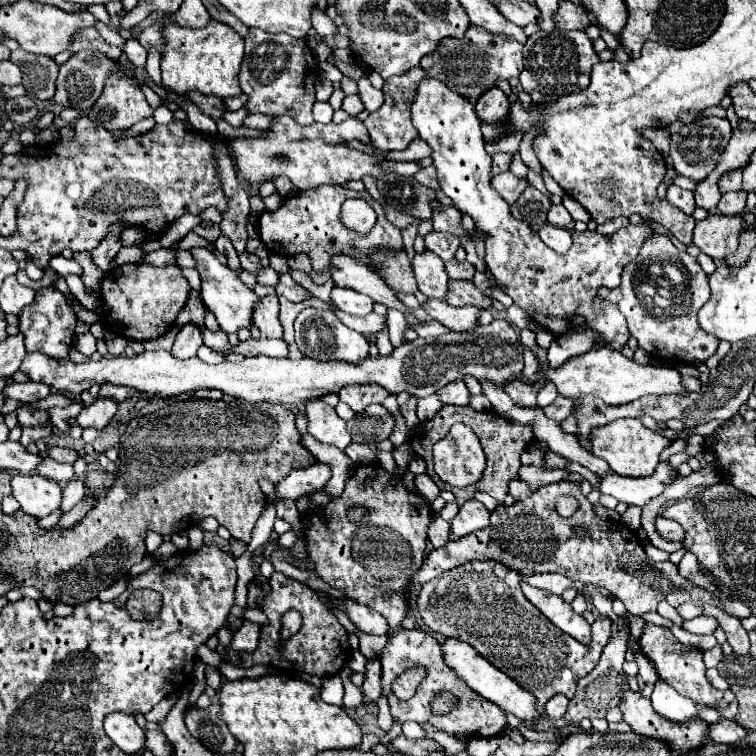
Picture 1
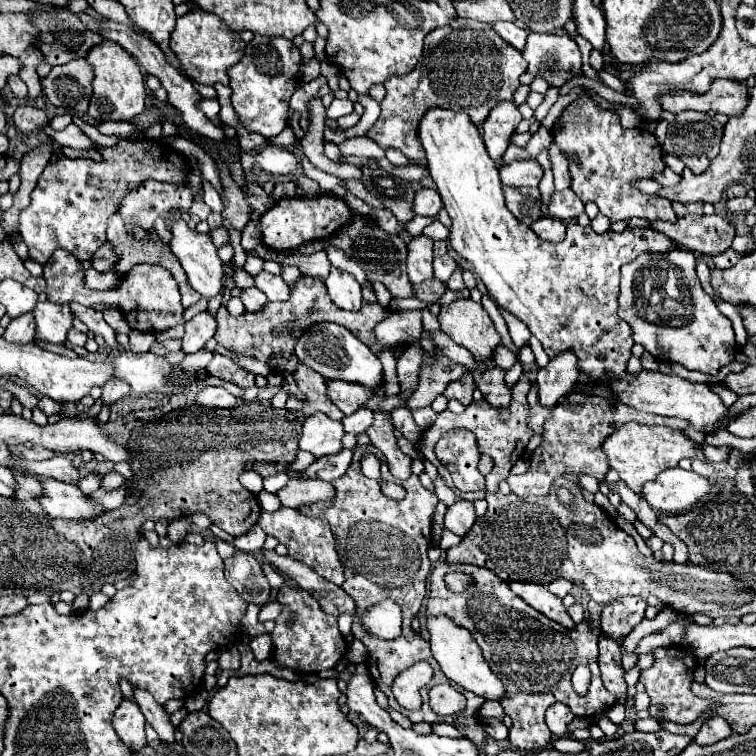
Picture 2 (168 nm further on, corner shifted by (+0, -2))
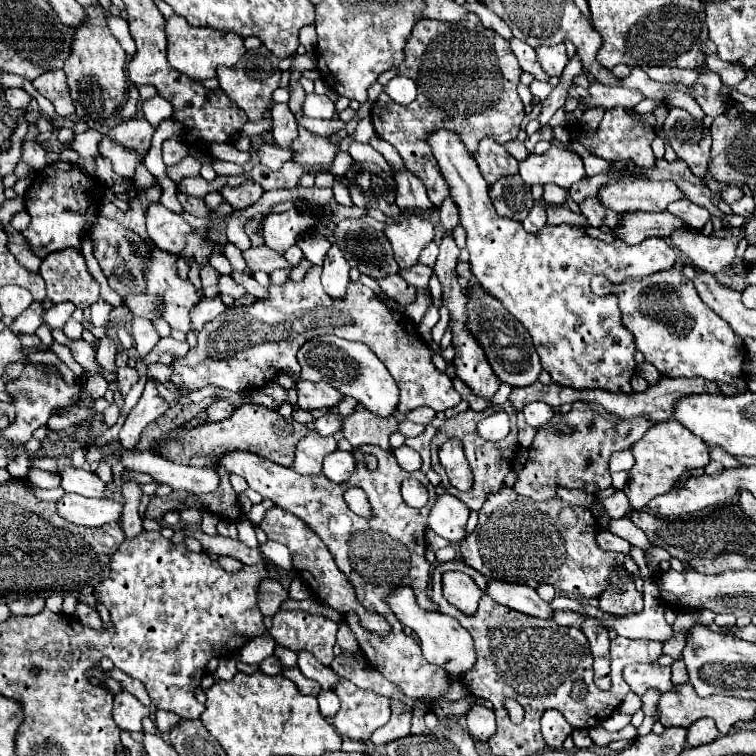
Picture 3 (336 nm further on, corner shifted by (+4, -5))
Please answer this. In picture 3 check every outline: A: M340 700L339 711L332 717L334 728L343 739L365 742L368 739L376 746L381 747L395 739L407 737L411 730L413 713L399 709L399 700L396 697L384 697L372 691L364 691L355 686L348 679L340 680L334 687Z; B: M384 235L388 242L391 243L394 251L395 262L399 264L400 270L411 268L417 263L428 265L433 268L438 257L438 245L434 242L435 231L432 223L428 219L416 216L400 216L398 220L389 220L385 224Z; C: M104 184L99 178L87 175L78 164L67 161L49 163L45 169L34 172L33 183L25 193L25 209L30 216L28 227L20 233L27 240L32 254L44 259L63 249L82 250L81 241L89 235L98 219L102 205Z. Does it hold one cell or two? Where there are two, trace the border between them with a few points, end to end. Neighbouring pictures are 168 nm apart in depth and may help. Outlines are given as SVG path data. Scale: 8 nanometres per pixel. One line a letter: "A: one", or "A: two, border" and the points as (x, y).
A: two, border (390, 698), (389, 708), (391, 713), (389, 718), (370, 735), (370, 738)
B: two, border (433, 241), (431, 240), (420, 251), (418, 256), (419, 262)
C: one

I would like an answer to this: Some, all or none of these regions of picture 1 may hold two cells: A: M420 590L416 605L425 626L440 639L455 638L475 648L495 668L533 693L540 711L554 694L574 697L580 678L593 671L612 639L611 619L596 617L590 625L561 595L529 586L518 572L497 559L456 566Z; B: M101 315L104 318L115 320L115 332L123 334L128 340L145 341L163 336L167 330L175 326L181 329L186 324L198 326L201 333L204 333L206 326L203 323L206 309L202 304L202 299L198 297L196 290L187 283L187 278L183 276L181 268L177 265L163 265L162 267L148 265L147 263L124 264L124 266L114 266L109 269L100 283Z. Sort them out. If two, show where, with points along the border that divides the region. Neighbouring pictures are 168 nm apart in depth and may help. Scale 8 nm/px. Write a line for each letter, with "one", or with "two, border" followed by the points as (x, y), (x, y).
A: two, border (522, 580), (520, 590), (523, 595), (555, 626), (574, 639), (588, 645), (590, 625)
B: two, border (192, 289), (186, 304), (174, 319), (174, 325)

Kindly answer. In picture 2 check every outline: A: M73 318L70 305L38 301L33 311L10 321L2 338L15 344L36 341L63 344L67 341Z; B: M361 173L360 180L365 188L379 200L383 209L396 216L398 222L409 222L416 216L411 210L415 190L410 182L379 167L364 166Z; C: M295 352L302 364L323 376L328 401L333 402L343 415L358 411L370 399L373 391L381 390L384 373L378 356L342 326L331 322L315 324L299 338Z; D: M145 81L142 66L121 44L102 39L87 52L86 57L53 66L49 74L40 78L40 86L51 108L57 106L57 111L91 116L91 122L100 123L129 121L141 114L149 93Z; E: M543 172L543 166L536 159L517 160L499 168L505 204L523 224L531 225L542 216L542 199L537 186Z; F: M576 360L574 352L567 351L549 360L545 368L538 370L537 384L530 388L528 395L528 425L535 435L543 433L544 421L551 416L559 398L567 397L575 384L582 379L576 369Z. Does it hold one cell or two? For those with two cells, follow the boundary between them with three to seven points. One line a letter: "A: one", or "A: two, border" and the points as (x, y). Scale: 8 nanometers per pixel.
A: two, border (32, 311), (35, 323), (35, 341)
B: one
C: two, border (326, 381), (343, 379), (347, 382), (357, 383), (372, 391)
D: two, border (85, 57), (93, 75), (90, 81), (91, 95), (85, 114)
E: two, border (504, 186), (520, 186), (536, 187)
F: two, border (536, 386), (537, 402), (541, 406), (551, 409)

